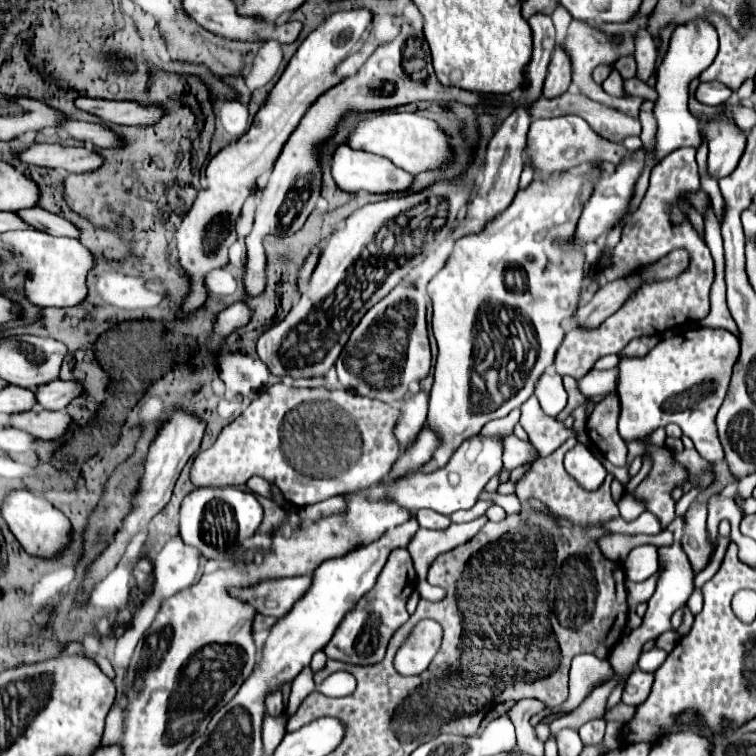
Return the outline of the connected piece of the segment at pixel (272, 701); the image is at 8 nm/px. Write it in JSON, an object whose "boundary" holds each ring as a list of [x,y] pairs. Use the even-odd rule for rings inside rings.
{"boundary":[[[280,689],[268,693],[268,697],[266,697],[266,709],[268,709],[270,715],[284,713],[284,703],[282,703],[282,691]]]}

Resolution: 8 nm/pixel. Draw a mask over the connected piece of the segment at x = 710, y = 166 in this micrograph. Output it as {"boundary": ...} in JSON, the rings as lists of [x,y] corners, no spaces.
{"boundary":[[[726,119],[704,123],[704,131],[710,139],[708,141],[710,155],[708,155],[708,163],[706,163],[706,173],[714,179],[728,177],[736,169],[736,165],[744,153],[746,137],[734,123],[730,123]]]}

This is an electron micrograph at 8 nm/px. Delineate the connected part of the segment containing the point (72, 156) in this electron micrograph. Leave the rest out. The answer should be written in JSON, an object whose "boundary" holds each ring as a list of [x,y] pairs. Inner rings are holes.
{"boundary":[[[38,143],[30,149],[18,153],[18,161],[38,167],[60,169],[66,173],[88,173],[100,167],[100,155],[88,151],[86,147],[62,147]]]}

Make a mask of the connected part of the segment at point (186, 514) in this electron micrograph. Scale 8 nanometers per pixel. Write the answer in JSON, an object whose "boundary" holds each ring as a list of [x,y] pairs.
{"boundary":[[[198,487],[184,501],[180,509],[180,537],[184,543],[196,547],[206,559],[222,563],[250,563],[250,549],[246,543],[254,537],[262,523],[262,507],[256,497],[236,487]]]}

